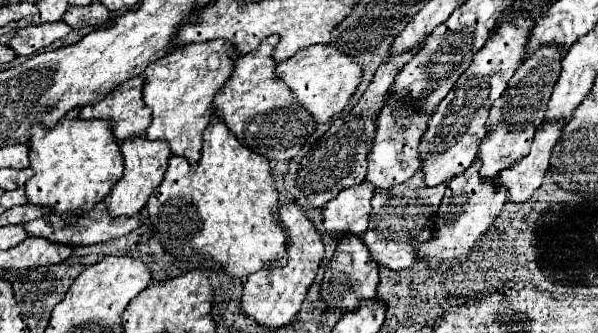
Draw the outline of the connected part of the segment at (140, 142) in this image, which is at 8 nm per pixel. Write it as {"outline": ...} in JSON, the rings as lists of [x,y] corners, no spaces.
{"outline":[[[144,136],[124,140],[120,150],[124,156],[124,176],[116,182],[116,186],[110,190],[106,198],[106,210],[112,218],[136,216],[146,206],[150,194],[160,186],[170,160],[170,150],[166,142],[152,142],[152,140],[146,140]]]}

